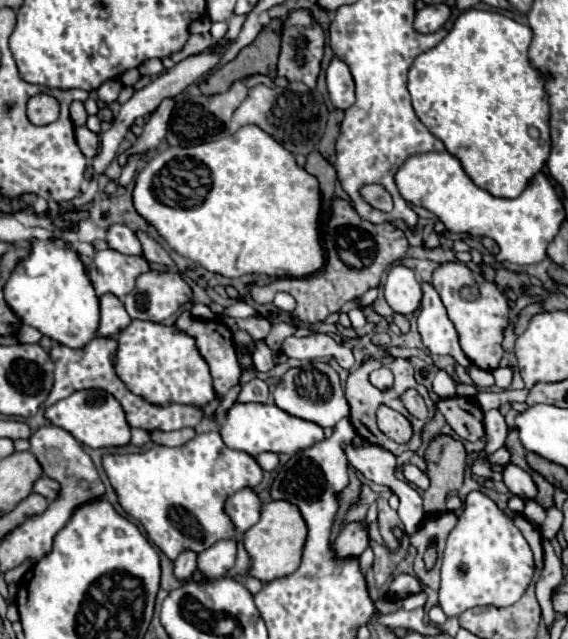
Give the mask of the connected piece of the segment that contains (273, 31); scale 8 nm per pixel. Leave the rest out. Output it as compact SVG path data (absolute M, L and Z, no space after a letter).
M273 19L265 29L257 35L257 39L241 49L241 53L205 81L199 83L203 95L225 93L235 81L245 79L249 75L261 73L267 77L277 75L277 57L281 49L281 19Z

